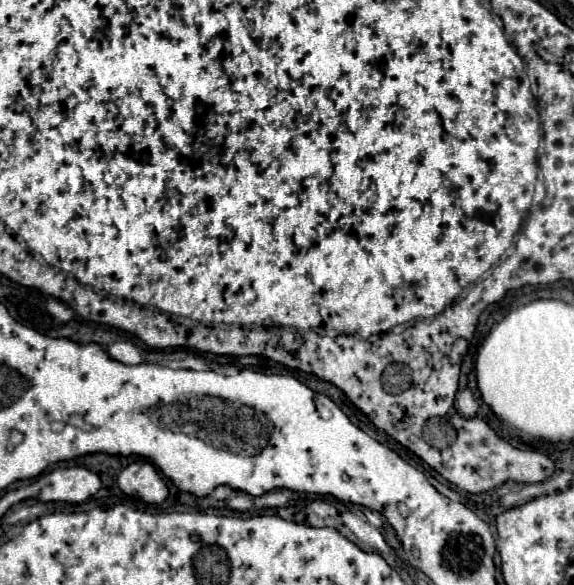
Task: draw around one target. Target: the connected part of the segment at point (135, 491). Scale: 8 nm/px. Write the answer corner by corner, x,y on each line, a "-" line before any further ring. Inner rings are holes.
133,462
117,478
127,496
137,496
147,504
161,504
167,498
167,486
151,462

